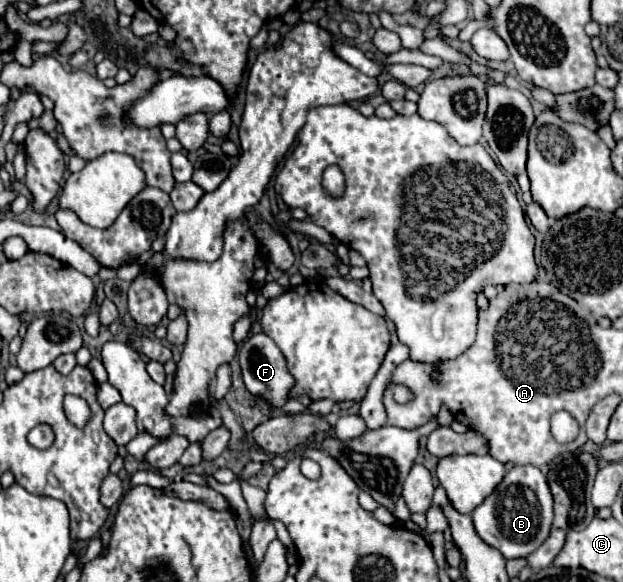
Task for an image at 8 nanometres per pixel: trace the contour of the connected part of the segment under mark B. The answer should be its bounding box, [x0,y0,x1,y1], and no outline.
[471,465,553,559]

